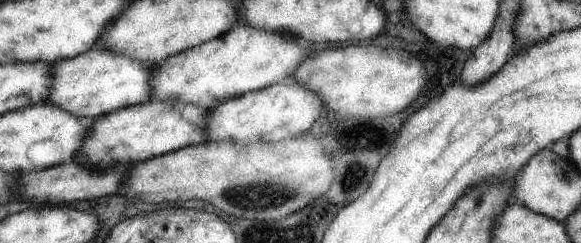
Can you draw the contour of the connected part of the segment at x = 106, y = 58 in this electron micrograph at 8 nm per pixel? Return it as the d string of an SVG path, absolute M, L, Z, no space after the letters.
M91 47L78 56L50 64L52 84L45 102L78 118L96 118L133 104L142 104L149 99L152 67L101 47Z

